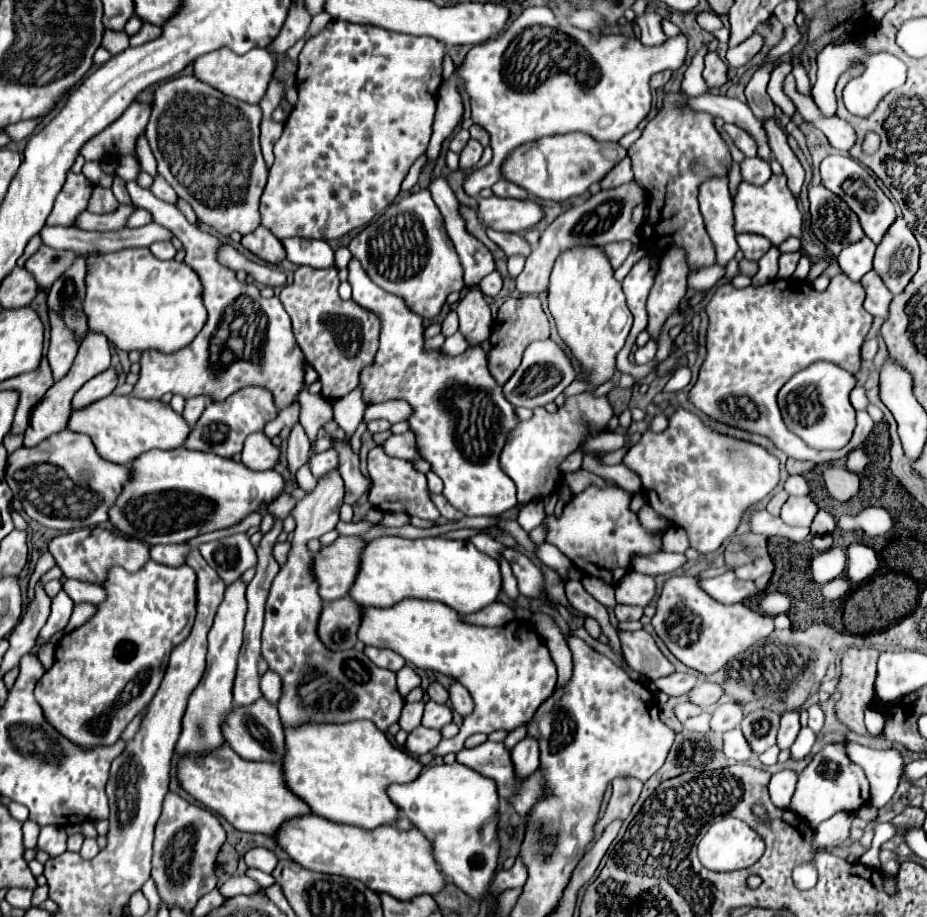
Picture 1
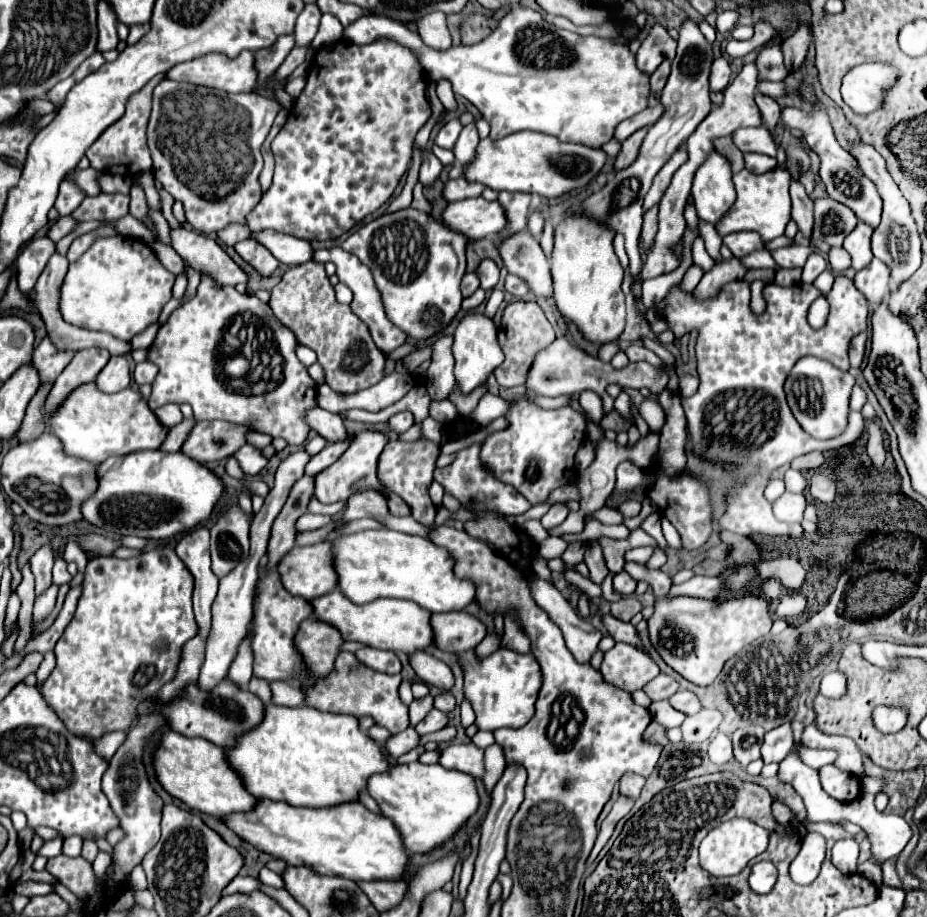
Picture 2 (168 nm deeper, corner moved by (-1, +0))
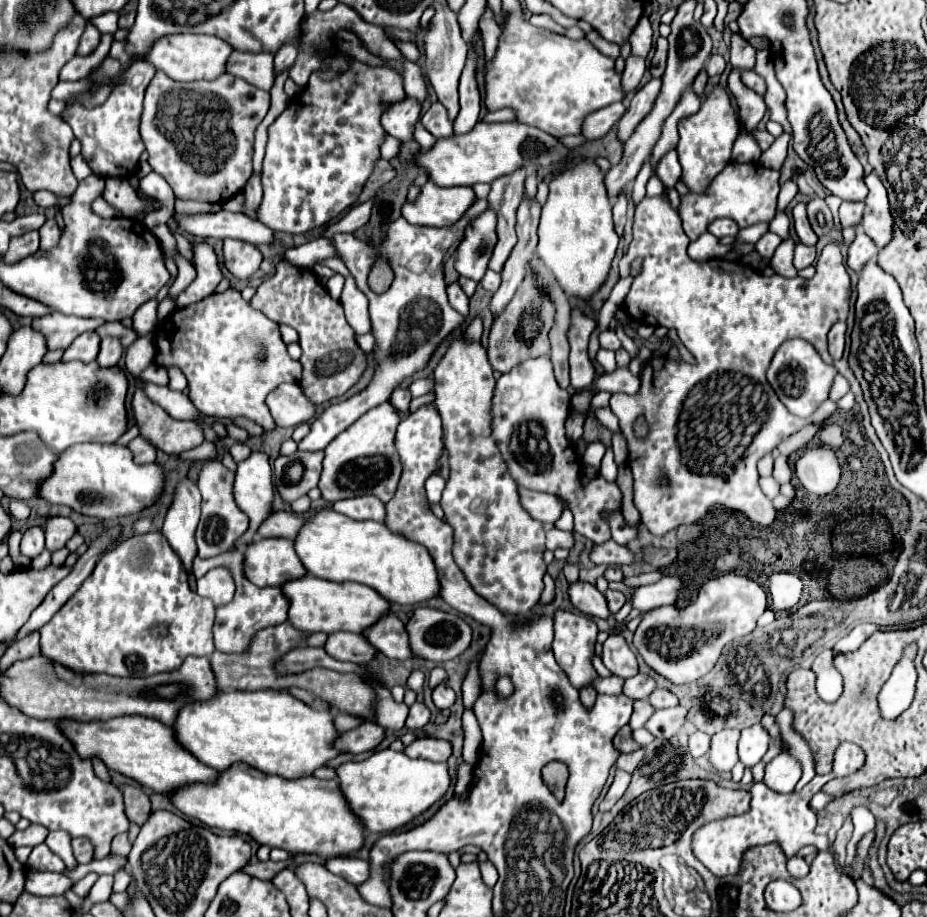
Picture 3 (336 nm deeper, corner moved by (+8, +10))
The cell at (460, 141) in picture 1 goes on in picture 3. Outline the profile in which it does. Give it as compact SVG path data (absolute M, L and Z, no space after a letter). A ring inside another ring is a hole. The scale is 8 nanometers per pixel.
M432 103L430 109L420 117L422 125L438 139L438 137L450 137L452 131L452 121L448 119L448 113L444 109L444 105L440 103Z

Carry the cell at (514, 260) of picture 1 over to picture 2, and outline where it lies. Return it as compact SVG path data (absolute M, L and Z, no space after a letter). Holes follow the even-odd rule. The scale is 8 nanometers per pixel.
M493 289L491 297L489 297L489 301L487 301L487 307L485 307L485 315L487 315L487 317L493 317L495 311L499 309L501 301L503 301L503 291L501 291L501 289Z

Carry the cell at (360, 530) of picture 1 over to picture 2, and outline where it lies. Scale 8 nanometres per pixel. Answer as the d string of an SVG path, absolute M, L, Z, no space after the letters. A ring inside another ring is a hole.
M305 513L297 519L295 527L297 531L313 531L313 529L319 529L319 527L325 527L331 523L331 517L327 515L311 515L311 513Z

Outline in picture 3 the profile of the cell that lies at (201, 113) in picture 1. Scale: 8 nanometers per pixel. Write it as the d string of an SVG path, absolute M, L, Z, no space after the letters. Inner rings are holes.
M156 71L144 97L144 113L140 133L144 137L146 151L150 153L148 163L162 175L180 199L194 199L206 203L224 203L240 193L252 175L252 145L254 131L266 117L270 107L270 93L242 81L240 77L222 73L212 81L178 83L166 73Z

